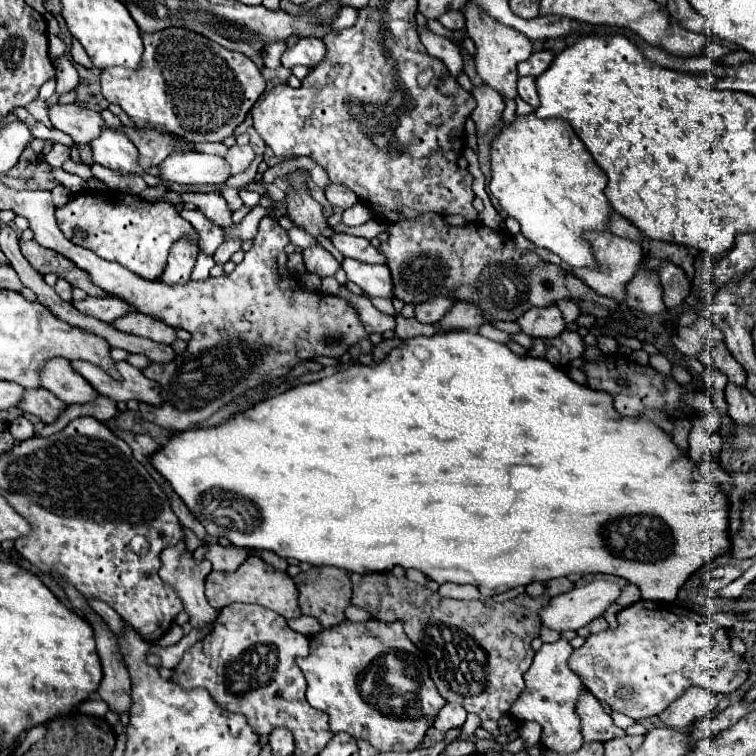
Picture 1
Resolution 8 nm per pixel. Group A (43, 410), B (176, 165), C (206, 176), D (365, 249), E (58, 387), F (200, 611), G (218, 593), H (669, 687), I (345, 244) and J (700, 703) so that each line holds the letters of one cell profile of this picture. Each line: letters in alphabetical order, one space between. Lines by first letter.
A
B C
D I
E
F
G
H
J

